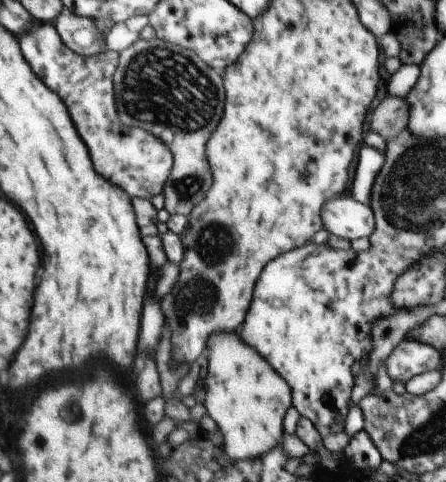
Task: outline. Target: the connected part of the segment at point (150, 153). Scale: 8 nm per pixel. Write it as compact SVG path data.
M38 21L27 32L19 35L21 48L34 67L34 73L58 92L69 108L75 126L98 167L98 173L106 175L128 195L142 199L154 199L163 193L173 173L175 157L165 141L142 128L128 127L117 110L117 91L114 76L121 55L106 49L100 53L83 56L66 45L54 23Z

